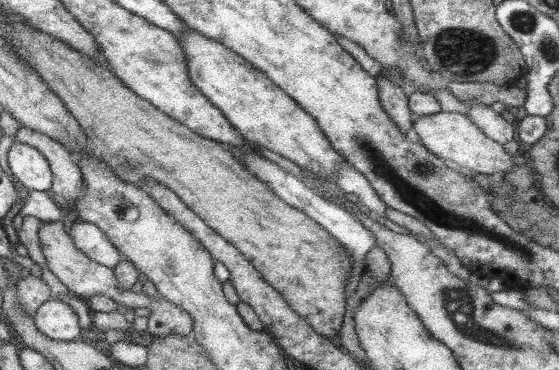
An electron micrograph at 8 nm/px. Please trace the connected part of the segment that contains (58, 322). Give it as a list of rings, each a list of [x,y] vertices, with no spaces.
[[[56,297],[47,298],[32,315],[43,336],[57,341],[73,341],[79,337],[79,325],[73,309]]]

